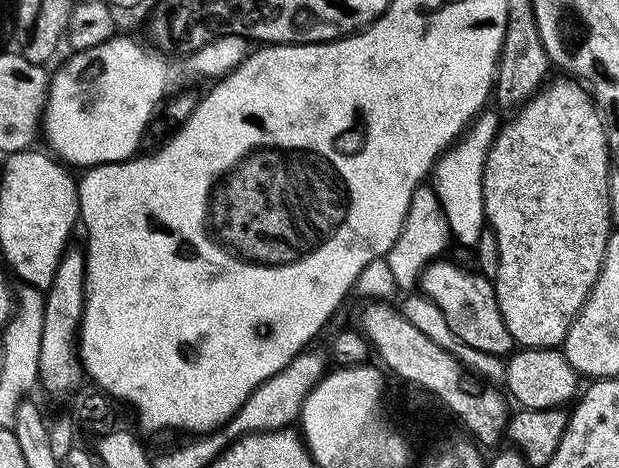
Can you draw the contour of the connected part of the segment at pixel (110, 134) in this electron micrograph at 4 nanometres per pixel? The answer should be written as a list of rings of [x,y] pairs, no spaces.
[[[116,34],[101,46],[93,46],[84,52],[72,51],[71,57],[53,72],[47,89],[47,105],[43,111],[41,132],[45,140],[47,136],[46,147],[60,161],[71,166],[94,166],[118,164],[120,160],[132,159],[140,151],[139,139],[142,138],[143,132],[145,136],[148,131],[153,120],[151,115],[158,108],[160,111],[161,105],[168,97],[191,86],[194,80],[203,79],[211,82],[216,78],[222,78],[237,63],[236,57],[211,56],[210,47],[207,46],[192,51],[192,56],[187,56],[184,60],[174,60],[173,57],[158,52],[163,50],[155,48],[150,48],[131,36]]]

